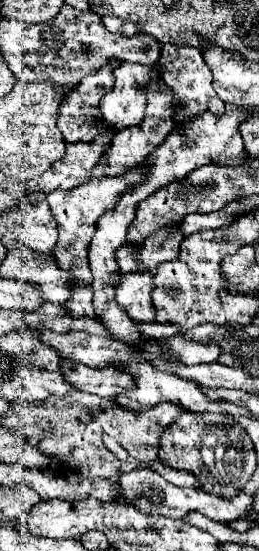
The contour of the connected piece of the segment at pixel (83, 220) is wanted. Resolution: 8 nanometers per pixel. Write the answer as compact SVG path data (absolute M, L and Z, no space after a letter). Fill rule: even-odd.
M147 160L139 162L139 166L135 166L135 170L127 170L127 174L119 174L113 178L93 178L73 190L53 190L51 194L47 194L47 202L51 206L53 218L57 222L57 230L59 230L59 240L53 248L53 256L57 260L57 264L65 270L69 270L75 276L75 292L71 296L69 302L65 302L65 308L73 314L73 316L95 316L93 312L93 292L91 292L91 270L87 266L87 246L91 244L91 238L95 234L95 224L97 220L107 212L115 208L115 202L119 202L123 190L127 190L127 186L135 186L135 182L143 182L143 166L147 166Z

